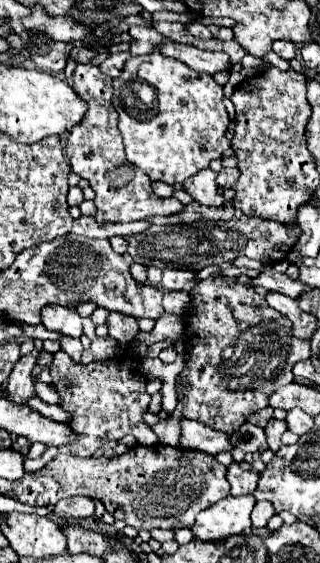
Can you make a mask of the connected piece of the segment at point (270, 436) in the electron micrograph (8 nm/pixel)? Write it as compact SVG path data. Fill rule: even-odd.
M272 418L270 422L268 422L268 426L266 426L266 440L268 440L268 446L270 446L270 450L272 452L276 452L278 448L280 448L280 436L286 432L288 428L286 428L286 422L282 422L282 420L276 420L276 418Z

